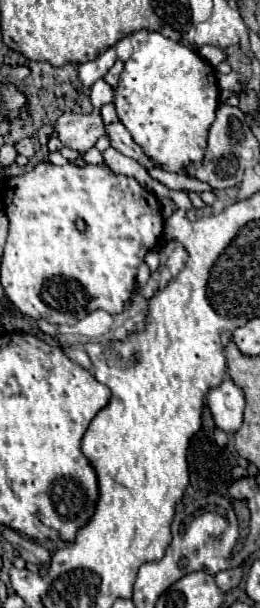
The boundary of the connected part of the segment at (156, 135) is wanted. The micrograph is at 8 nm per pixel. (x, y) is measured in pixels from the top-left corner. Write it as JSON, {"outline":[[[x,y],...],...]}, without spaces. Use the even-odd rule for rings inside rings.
{"outline":[[[156,31],[132,33],[132,45],[134,53],[114,87],[118,119],[158,169],[188,175],[186,167],[204,159],[208,129],[216,119],[220,103],[216,71],[196,51]]]}

